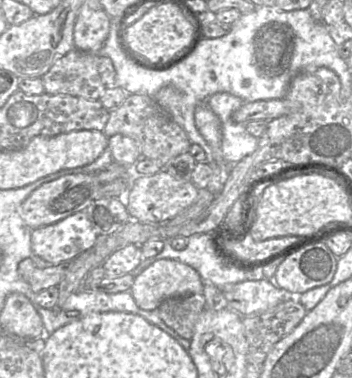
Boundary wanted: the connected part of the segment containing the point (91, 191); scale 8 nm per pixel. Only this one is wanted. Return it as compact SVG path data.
M91 174L62 176L34 190L21 205L21 217L30 229L53 224L85 210L92 202L100 199L100 187L101 183Z

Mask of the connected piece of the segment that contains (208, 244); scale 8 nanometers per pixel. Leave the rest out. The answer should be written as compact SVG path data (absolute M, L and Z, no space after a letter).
M210 233L194 234L187 237L187 246L183 250L175 250L170 240L164 240L162 251L156 256L142 259L130 273L135 277L148 266L160 259L175 259L194 268L205 284L213 284L223 289L231 285L264 279L262 269L243 270L225 264L216 254Z

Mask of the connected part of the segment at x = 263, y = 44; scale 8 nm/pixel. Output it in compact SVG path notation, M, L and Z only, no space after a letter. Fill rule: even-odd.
M285 24L263 25L253 38L253 64L264 76L277 76L287 68L293 45L292 30Z

